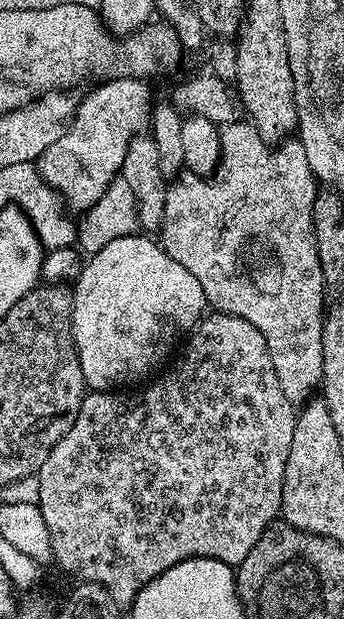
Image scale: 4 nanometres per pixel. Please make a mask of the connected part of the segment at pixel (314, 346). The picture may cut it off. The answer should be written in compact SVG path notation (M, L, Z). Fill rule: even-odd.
M249 122L226 124L219 133L221 135L221 162L212 177L182 174L166 187L165 209L159 229L159 243L168 256L175 258L175 262L179 262L179 266L183 266L184 269L191 270L191 274L195 274L195 282L199 282L199 286L203 286L206 301L216 311L231 312L235 316L242 316L244 320L251 322L251 326L255 326L255 330L259 330L259 334L263 334L265 345L271 354L271 362L275 366L275 374L279 378L279 386L283 386L283 394L287 394L287 398L293 405L301 406L310 399L313 393L318 391L323 374L325 283L317 253L317 231L313 225L313 203L319 191L319 181L309 168L307 154L303 150L300 139L289 138L276 146L271 146L270 141L264 140Z

